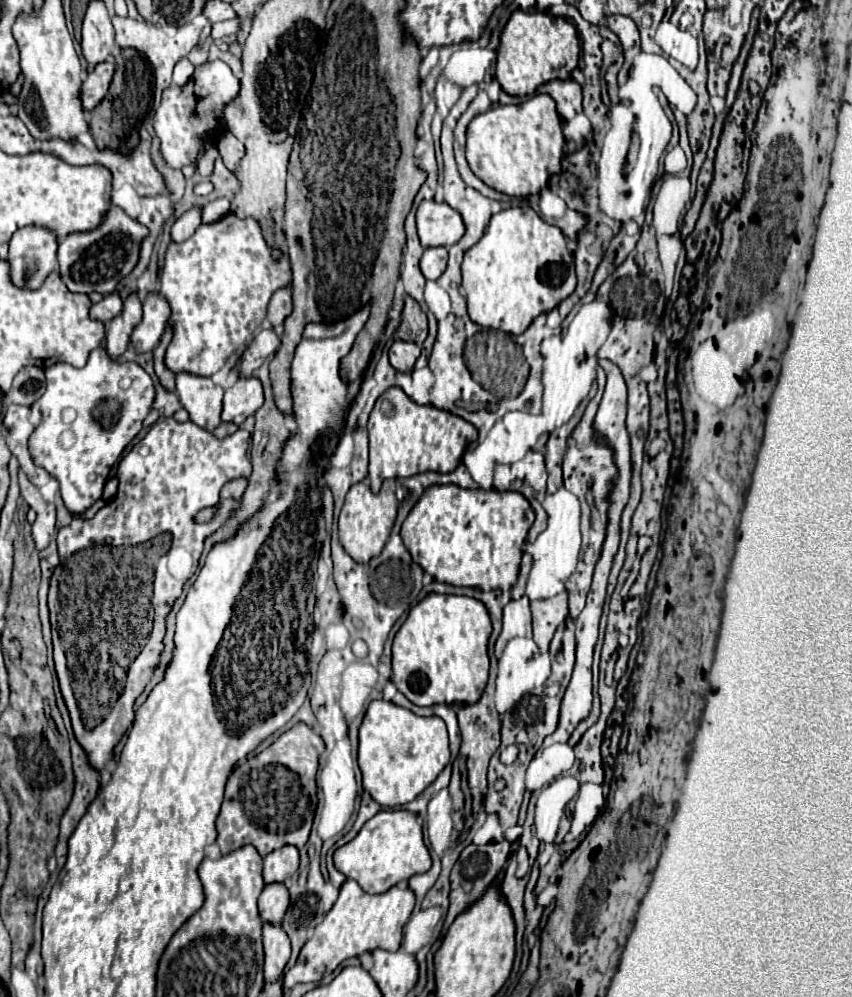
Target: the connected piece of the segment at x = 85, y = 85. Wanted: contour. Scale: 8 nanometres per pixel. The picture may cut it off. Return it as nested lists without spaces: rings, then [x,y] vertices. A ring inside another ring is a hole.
[[[105,61],[95,65],[95,69],[87,71],[87,77],[83,79],[79,91],[83,111],[91,111],[109,91],[109,81],[113,79],[113,65],[113,61]]]

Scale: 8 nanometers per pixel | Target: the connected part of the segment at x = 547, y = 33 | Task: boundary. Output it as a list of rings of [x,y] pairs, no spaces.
[[[513,11],[499,35],[495,77],[505,93],[531,97],[539,85],[551,79],[565,79],[579,63],[581,41],[573,21],[545,11]]]

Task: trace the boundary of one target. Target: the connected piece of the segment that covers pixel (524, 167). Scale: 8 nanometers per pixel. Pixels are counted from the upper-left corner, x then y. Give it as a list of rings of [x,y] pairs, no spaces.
[[[535,95],[519,105],[495,105],[467,125],[467,161],[473,173],[499,193],[527,197],[539,193],[551,175],[561,173],[565,137],[553,97]]]

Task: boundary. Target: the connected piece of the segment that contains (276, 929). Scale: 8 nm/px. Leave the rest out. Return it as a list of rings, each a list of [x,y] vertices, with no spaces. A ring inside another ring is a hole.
[[[263,923],[263,947],[265,947],[265,981],[275,981],[291,955],[291,943],[281,925]]]

